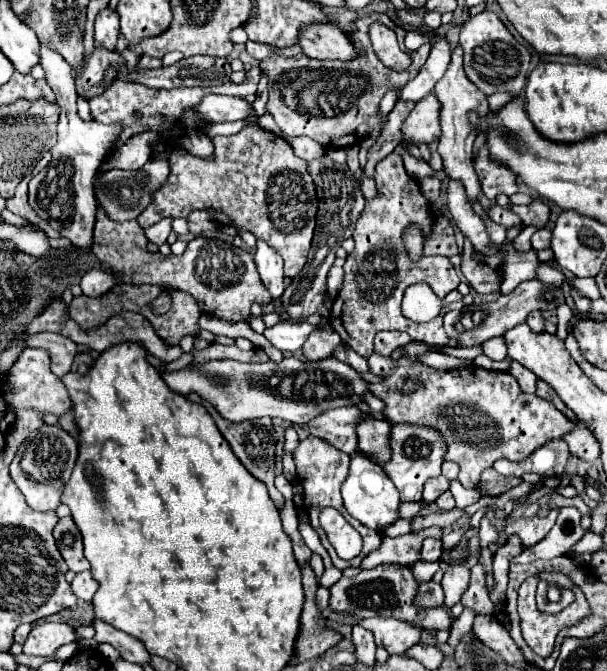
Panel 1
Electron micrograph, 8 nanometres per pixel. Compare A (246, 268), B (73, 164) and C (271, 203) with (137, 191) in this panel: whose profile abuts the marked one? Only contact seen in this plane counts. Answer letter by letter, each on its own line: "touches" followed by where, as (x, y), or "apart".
A: touches (113, 218)
B: touches (95, 193)
C: touches (157, 190)

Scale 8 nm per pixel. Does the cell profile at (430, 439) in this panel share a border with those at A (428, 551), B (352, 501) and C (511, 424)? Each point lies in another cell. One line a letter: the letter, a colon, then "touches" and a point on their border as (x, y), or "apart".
A: apart
B: touches (391, 481)
C: touches (427, 426)

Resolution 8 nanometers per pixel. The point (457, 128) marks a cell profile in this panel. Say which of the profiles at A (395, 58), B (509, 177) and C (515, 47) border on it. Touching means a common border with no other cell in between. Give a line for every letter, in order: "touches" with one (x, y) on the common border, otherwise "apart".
A: apart
B: touches (477, 175)
C: touches (465, 72)

